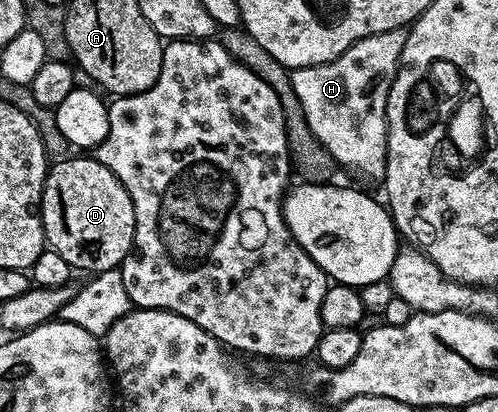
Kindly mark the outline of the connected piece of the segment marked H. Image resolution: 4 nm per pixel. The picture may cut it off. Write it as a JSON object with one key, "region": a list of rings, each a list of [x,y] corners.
{"region":[[[397,27],[384,33],[376,33],[356,41],[336,61],[321,63],[315,67],[296,67],[290,71],[292,89],[300,97],[304,117],[316,133],[320,145],[332,153],[335,164],[351,167],[366,179],[385,180],[386,177],[386,102],[392,89],[392,81],[398,72],[398,62],[406,44],[406,27]]]}

